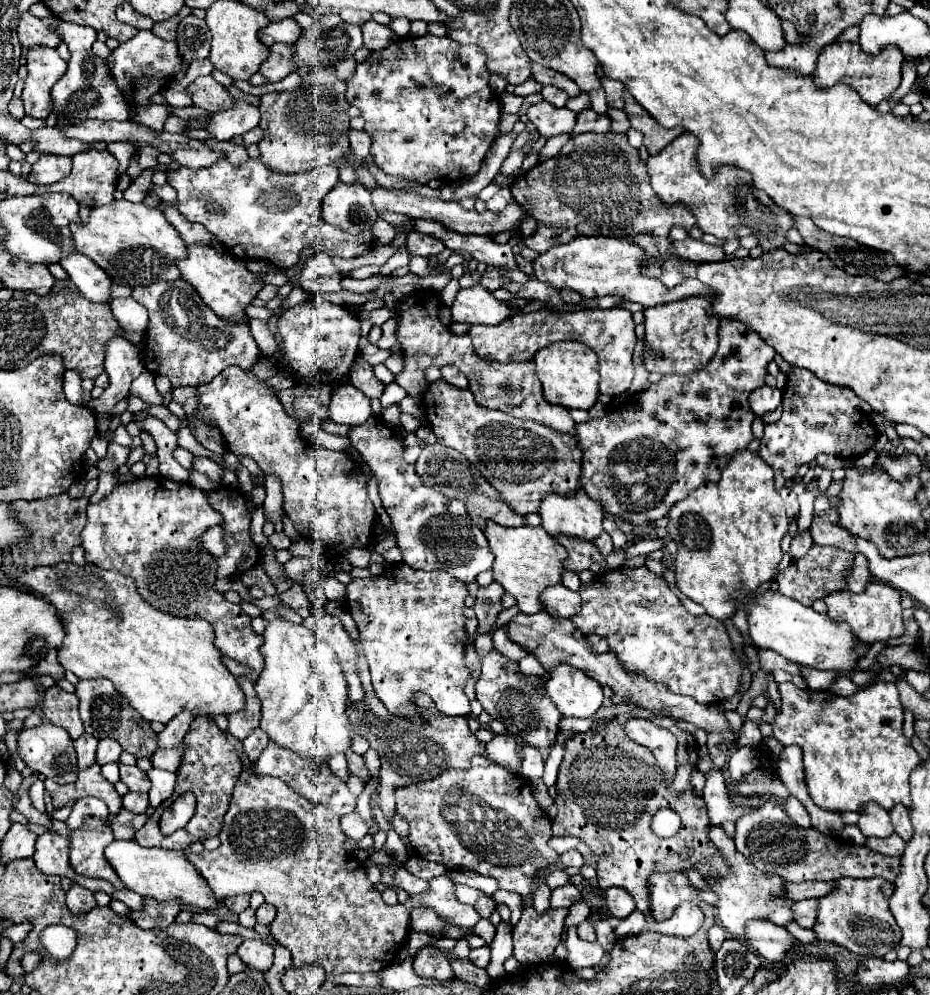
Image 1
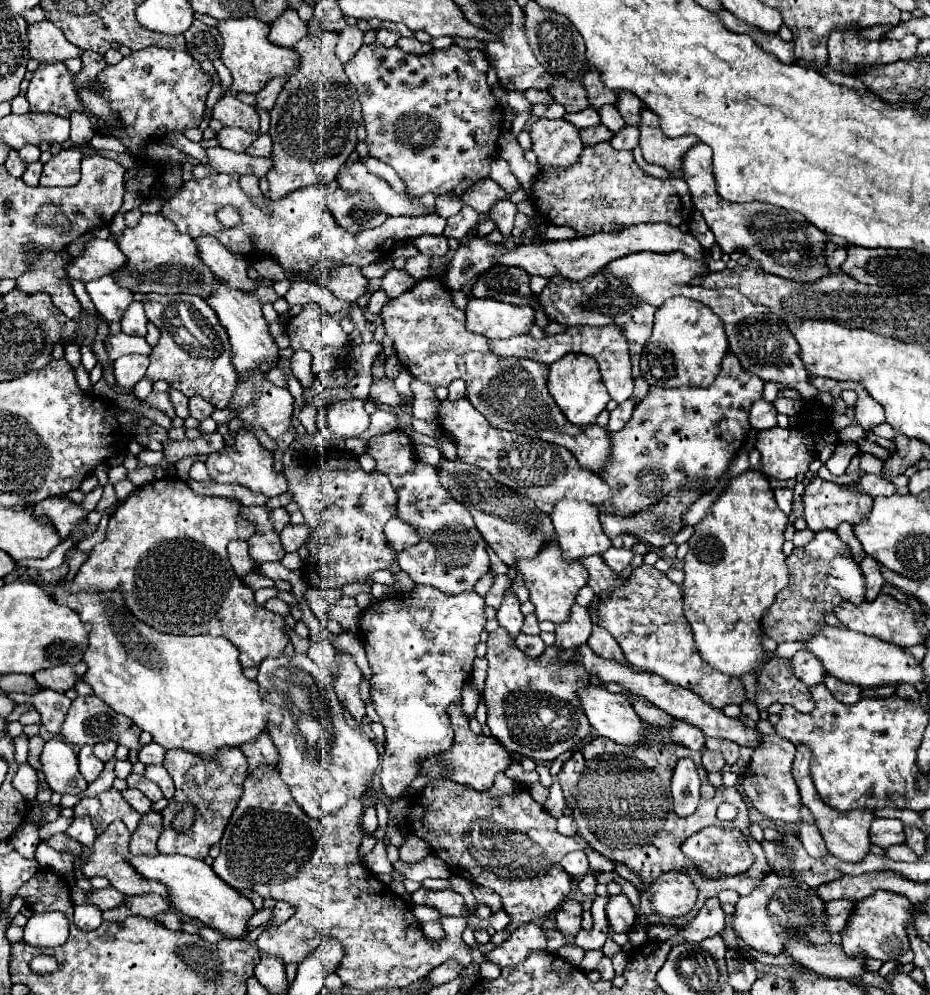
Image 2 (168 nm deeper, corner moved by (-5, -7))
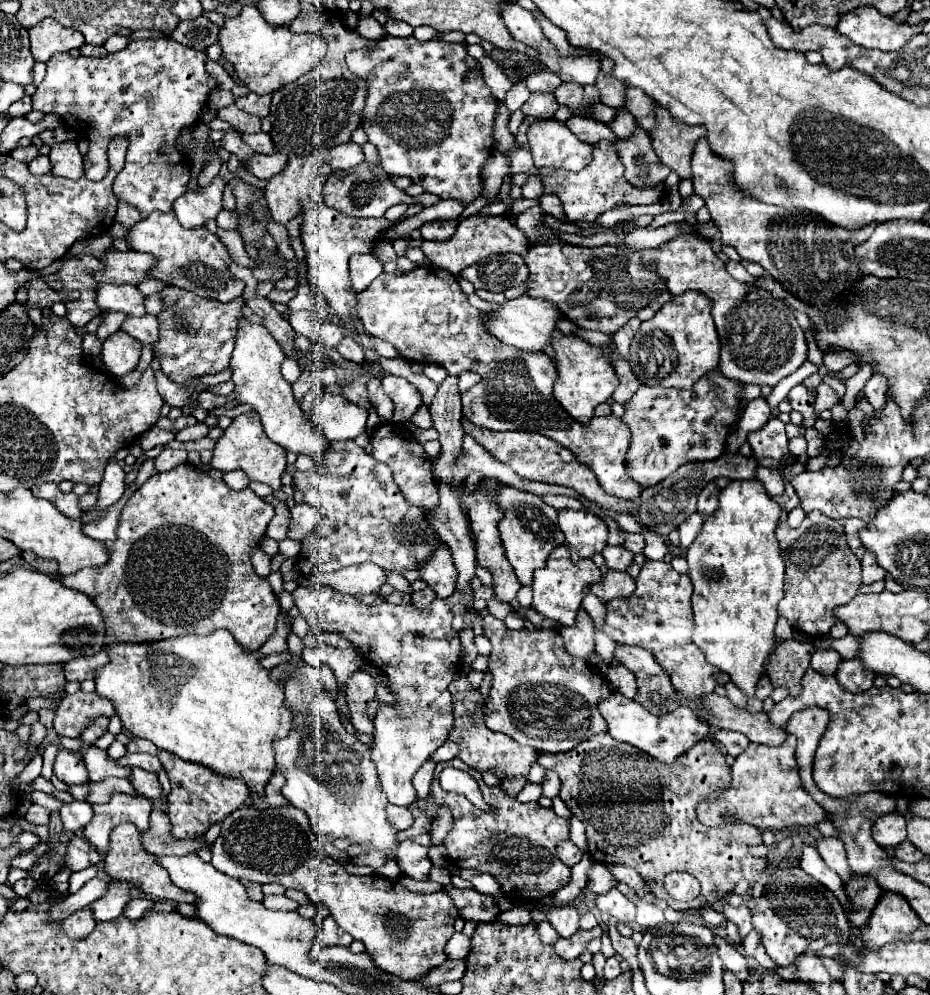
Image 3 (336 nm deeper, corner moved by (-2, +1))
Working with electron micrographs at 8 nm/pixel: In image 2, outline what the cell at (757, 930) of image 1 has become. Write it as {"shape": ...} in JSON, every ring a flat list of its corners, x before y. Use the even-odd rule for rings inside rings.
{"shape":[[789,938,785,952,791,954,799,966,831,978,859,978,865,972,867,956,847,956,839,944,813,946,803,938]]}

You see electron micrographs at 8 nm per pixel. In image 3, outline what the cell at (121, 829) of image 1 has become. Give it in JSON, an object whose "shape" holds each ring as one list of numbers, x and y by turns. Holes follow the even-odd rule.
{"shape":[[154,808,150,812,150,828,140,834,140,842,144,850,154,856,160,856,160,854,184,856,184,854,190,854,202,848,204,836,194,838,194,840,176,840,174,836,170,836,170,820,166,812]]}

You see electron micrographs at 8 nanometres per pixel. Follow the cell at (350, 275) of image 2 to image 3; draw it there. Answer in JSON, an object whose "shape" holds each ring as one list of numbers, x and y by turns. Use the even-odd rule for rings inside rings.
{"shape":[[356,254,350,260,350,278,352,290,362,292,368,284,382,274,382,262,374,254]]}

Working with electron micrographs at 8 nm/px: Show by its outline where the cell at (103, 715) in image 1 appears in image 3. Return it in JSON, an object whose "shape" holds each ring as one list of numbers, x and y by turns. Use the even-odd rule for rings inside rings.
{"shape":[[96,692,66,694,56,708,54,730,58,736,80,738,80,734,88,726,92,726,94,720,100,716,106,716,106,718,116,716,116,706,110,700,96,696]]}

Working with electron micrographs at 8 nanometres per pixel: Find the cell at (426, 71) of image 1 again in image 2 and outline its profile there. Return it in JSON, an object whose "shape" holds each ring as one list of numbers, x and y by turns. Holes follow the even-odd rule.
{"shape":[[363,44,359,52,345,64,345,72,351,84,359,92,363,106,363,122,367,128,367,146,373,158,389,164,403,180,409,196,423,196,427,192,435,196,457,194,461,196,476,181,490,173,491,156,497,154,497,138,503,124,503,106,495,100,485,74,487,58,477,50,465,50,459,46,449,52,435,50,425,56,405,54,403,50,385,48,381,44],[407,114,425,114,433,120,401,120]]}

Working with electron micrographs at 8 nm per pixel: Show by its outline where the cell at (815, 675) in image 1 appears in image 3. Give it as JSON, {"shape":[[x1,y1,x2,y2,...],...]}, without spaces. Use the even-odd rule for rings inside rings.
{"shape":[[844,660,834,676,836,680,840,680,840,686,850,694,866,692,872,688,874,682,872,672,864,672,864,668,860,668,860,660]]}

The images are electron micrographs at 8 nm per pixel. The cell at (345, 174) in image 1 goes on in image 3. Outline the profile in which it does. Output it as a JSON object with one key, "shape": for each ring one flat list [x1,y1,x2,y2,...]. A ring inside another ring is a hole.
{"shape":[[346,142,346,144,340,144,340,146,332,148,326,156,326,162,330,164,332,172,352,170,354,166,364,162,364,152,356,142]]}

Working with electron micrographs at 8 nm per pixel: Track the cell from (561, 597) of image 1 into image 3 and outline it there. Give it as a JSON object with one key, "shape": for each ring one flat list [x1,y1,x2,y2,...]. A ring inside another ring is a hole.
{"shape":[[584,608,578,610,576,624,572,628,560,630,560,634,564,638,566,650,572,652,572,656,580,656,580,658,588,660,590,654,594,652,594,634,596,634,596,628,592,624,590,614]]}

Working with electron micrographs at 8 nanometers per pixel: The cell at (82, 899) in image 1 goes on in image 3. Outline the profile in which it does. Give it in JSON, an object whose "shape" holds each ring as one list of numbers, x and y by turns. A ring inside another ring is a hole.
{"shape":[[82,908,82,910,76,910,74,914,70,914,62,922,62,926,64,926,64,930,66,930,66,934,70,938,76,938,78,940,78,938,88,936,94,930,96,920,94,920,94,914,92,914,90,908]]}

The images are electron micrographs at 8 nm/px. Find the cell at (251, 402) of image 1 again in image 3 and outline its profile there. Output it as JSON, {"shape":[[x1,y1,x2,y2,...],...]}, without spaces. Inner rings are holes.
{"shape":[[354,442,348,444,346,454,338,464,332,464,332,468,320,464,308,472,296,470,294,464,286,466,286,472,294,478,294,488,304,494,304,502,316,508,320,522,316,530,302,540,302,550,298,554,298,568,304,576,316,576,322,572,334,572,344,566,358,566,364,562,374,562,384,570,406,570,416,568,424,558,430,556,434,550,434,544,438,544,438,536,426,522,426,512,408,504,398,490,396,482,392,480,392,470,386,464,376,462,364,448,356,446]]}

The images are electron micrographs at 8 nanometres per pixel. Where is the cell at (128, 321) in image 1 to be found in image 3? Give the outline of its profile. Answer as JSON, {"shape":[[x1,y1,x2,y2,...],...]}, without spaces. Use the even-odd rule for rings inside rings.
{"shape":[[150,314,140,316,140,318,128,316,120,328,142,344,154,344,158,336,158,320,156,316,150,316]]}

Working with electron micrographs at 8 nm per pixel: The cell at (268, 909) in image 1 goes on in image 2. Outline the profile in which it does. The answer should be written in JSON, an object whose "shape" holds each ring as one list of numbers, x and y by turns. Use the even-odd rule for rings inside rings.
{"shape":[[277,902,275,904,275,912,273,912,273,918,271,918,271,922,273,922,273,926,279,926,279,924,283,924,287,918,291,918,293,916,293,908,291,908,291,904,287,904,287,902]]}

